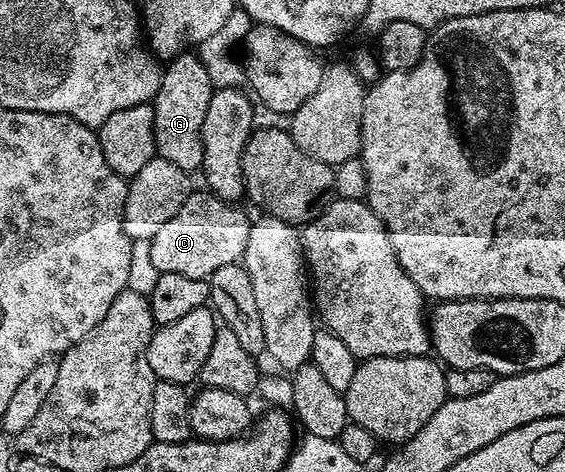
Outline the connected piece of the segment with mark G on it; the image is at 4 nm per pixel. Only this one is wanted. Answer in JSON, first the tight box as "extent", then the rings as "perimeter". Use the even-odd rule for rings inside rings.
{"extent":[150,52,214,174],"perimeter":[[[195,52],[179,53],[163,66],[160,74],[160,90],[150,104],[154,111],[154,139],[156,152],[162,159],[182,167],[189,174],[195,174],[203,166],[202,119],[206,119],[206,107],[214,86],[205,67]]]}

